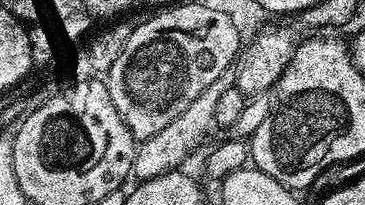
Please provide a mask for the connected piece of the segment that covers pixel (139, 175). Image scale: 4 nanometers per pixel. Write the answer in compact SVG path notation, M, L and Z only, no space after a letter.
M232 65L226 70L222 70L214 81L192 102L182 114L174 118L170 125L165 129L160 130L154 137L146 139L139 143L136 149L134 162L132 163L132 173L135 179L149 180L152 177L157 177L158 174L173 171L181 164L190 154L198 142L203 138L209 126L213 125L213 112L215 106L218 106L218 101L222 98L222 94L236 86L236 67Z

